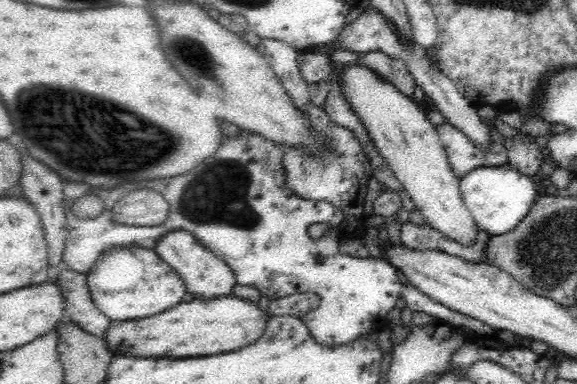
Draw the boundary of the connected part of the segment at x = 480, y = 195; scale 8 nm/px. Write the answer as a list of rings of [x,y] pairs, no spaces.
[[[507,163],[501,166],[478,166],[458,179],[463,201],[475,219],[478,228],[490,236],[513,230],[531,211],[537,190],[529,175],[523,174]]]

